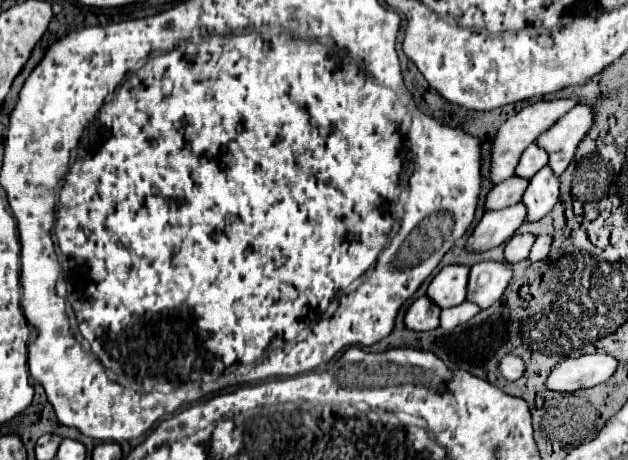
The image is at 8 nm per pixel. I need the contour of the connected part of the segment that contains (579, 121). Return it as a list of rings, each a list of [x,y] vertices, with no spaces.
[[[576,105],[570,113],[566,113],[566,117],[556,121],[556,125],[552,125],[552,129],[544,131],[536,139],[536,143],[548,151],[548,155],[550,155],[548,165],[552,165],[552,171],[556,175],[562,175],[564,169],[570,165],[578,143],[592,129],[594,119],[596,119],[594,107]]]

